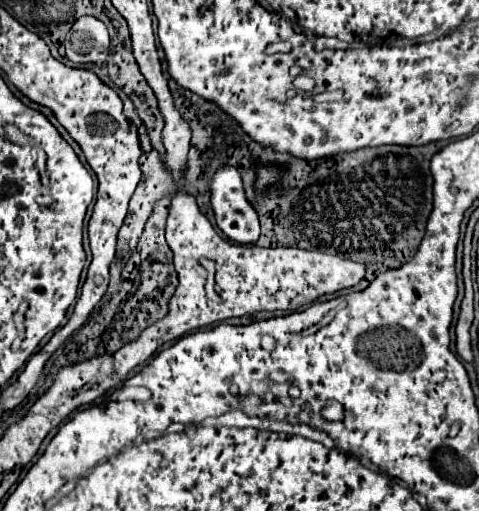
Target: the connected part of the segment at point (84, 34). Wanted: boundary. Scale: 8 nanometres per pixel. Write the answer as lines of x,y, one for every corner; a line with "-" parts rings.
79,17
65,37
65,51
73,63
103,63
109,53
107,27
95,17

